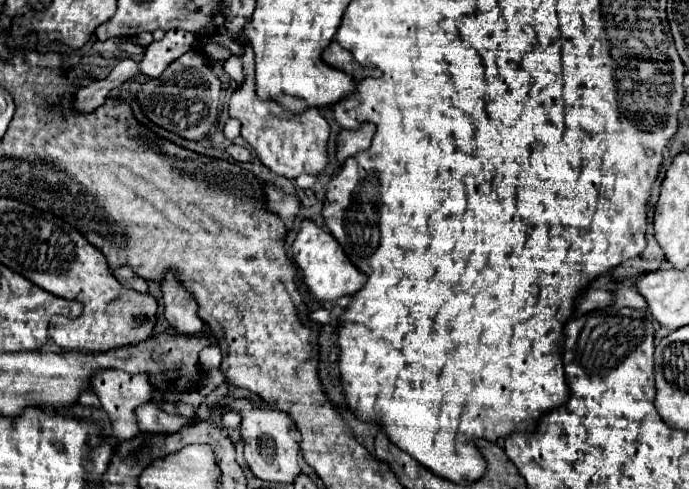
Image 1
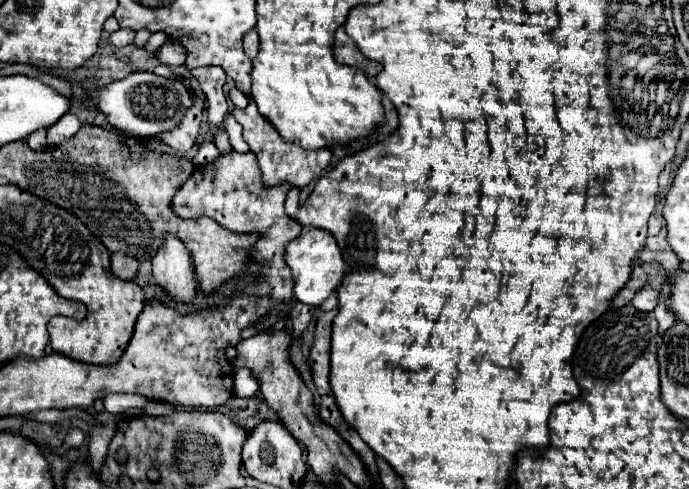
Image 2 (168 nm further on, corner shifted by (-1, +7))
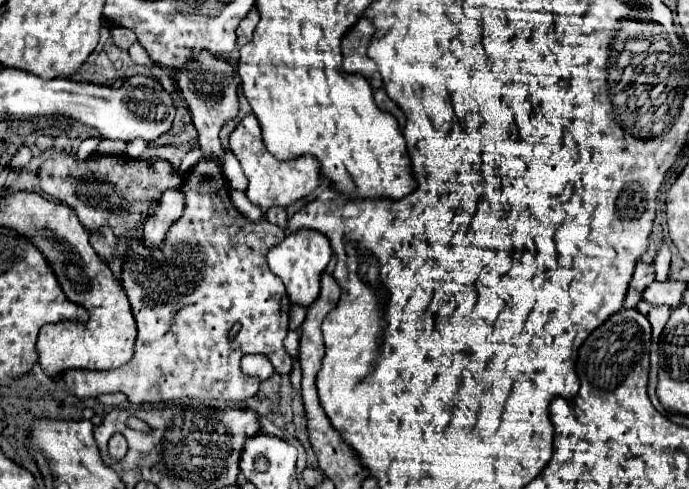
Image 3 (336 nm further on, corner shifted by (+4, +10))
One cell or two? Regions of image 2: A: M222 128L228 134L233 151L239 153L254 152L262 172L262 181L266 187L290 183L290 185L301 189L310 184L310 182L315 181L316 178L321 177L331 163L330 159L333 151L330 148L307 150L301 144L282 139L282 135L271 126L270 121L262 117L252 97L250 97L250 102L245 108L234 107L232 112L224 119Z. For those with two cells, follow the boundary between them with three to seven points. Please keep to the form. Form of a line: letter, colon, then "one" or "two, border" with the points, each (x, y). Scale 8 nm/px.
A: two, border (231, 112), (232, 116), (241, 126), (242, 139), (250, 150)

